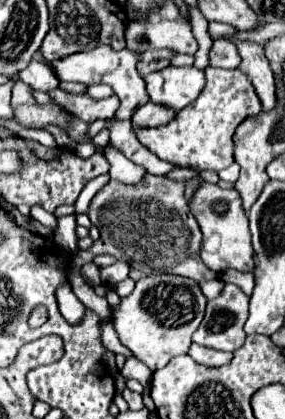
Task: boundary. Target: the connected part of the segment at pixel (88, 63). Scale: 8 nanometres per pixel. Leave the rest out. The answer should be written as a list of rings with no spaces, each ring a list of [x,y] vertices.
[[[99,45],[91,51],[81,51],[81,53],[73,53],[69,57],[63,57],[63,59],[55,59],[55,61],[45,61],[41,55],[35,55],[37,61],[43,61],[47,63],[59,83],[83,83],[85,87],[93,85],[93,83],[107,83],[115,89],[117,97],[119,97],[120,106],[115,119],[131,119],[135,109],[139,109],[139,105],[143,105],[143,101],[149,101],[149,95],[145,91],[145,81],[143,79],[137,79],[137,69],[135,69],[135,63],[137,63],[137,55],[131,53],[129,49],[123,49],[123,51],[113,51],[109,45]]]

